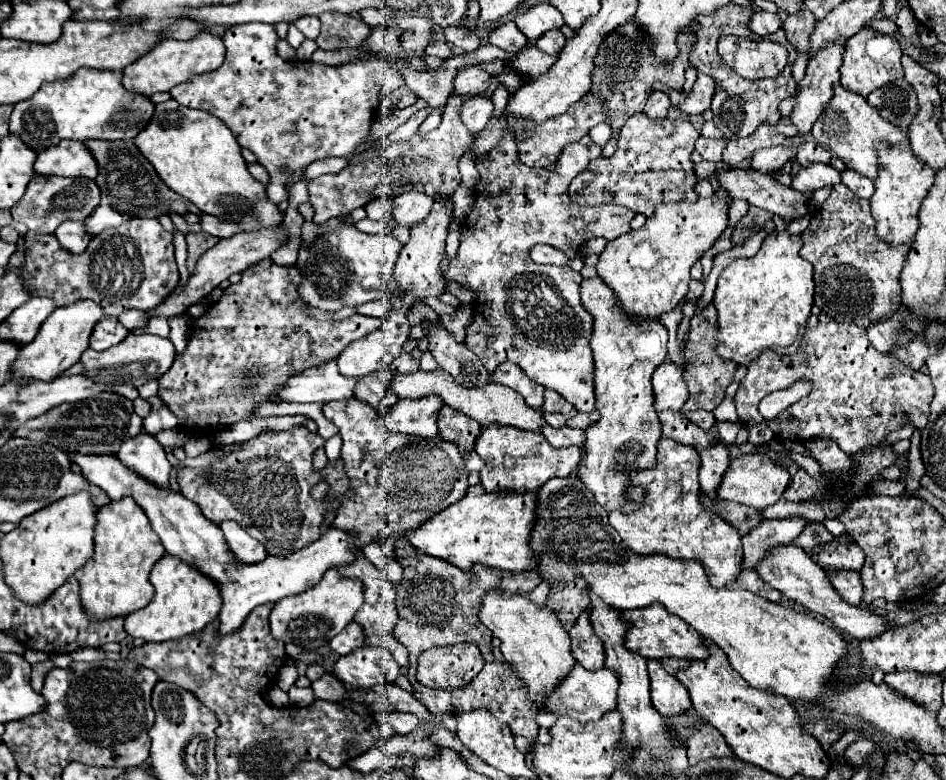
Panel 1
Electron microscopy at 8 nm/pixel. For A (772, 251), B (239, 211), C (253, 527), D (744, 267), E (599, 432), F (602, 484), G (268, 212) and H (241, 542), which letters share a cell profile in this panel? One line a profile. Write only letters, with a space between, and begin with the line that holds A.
A D
B G
C
E F
H

